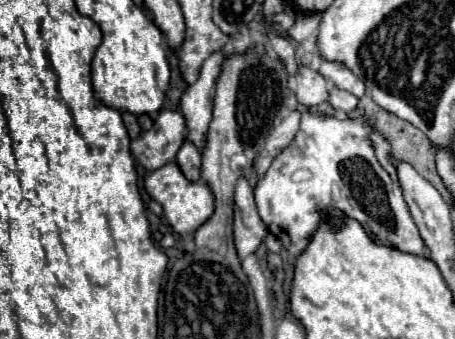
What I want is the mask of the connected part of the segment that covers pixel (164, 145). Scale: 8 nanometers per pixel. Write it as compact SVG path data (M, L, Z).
M161 110L153 128L141 132L141 136L131 142L131 152L143 168L153 172L175 160L185 134L183 116L173 110Z

